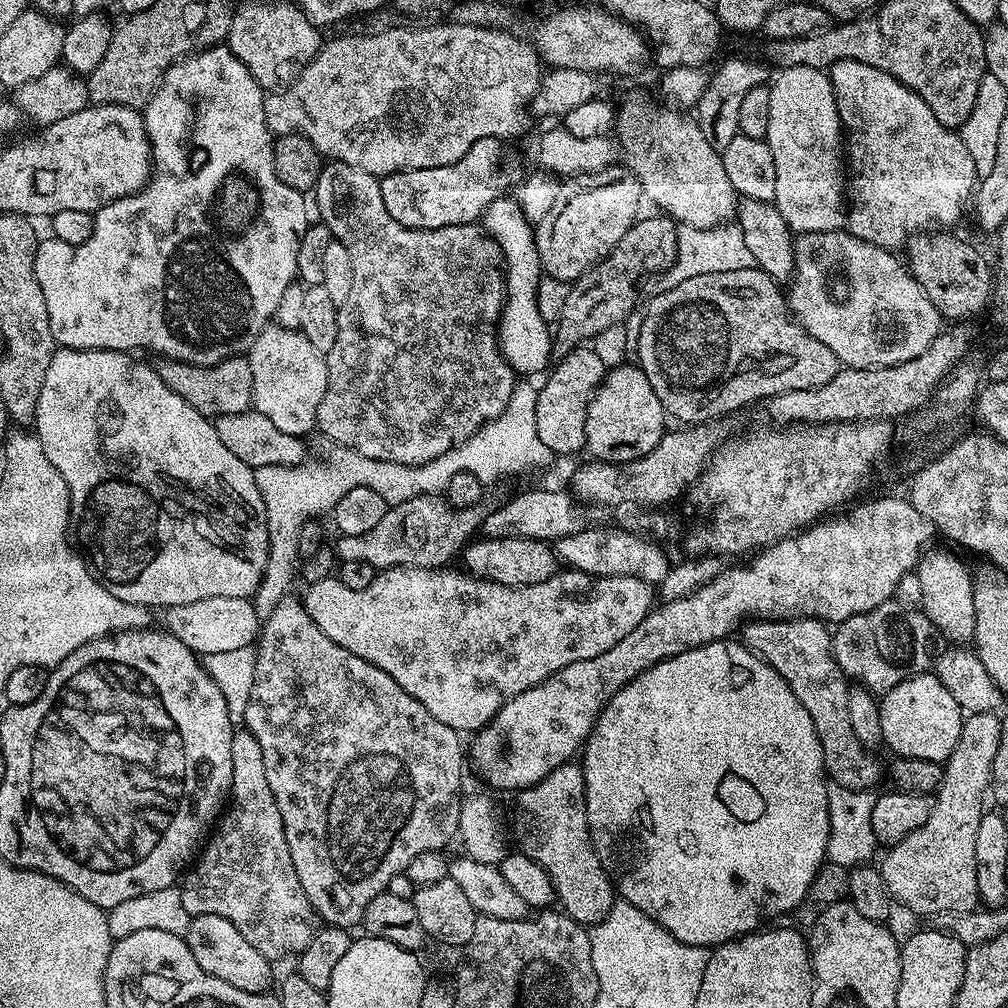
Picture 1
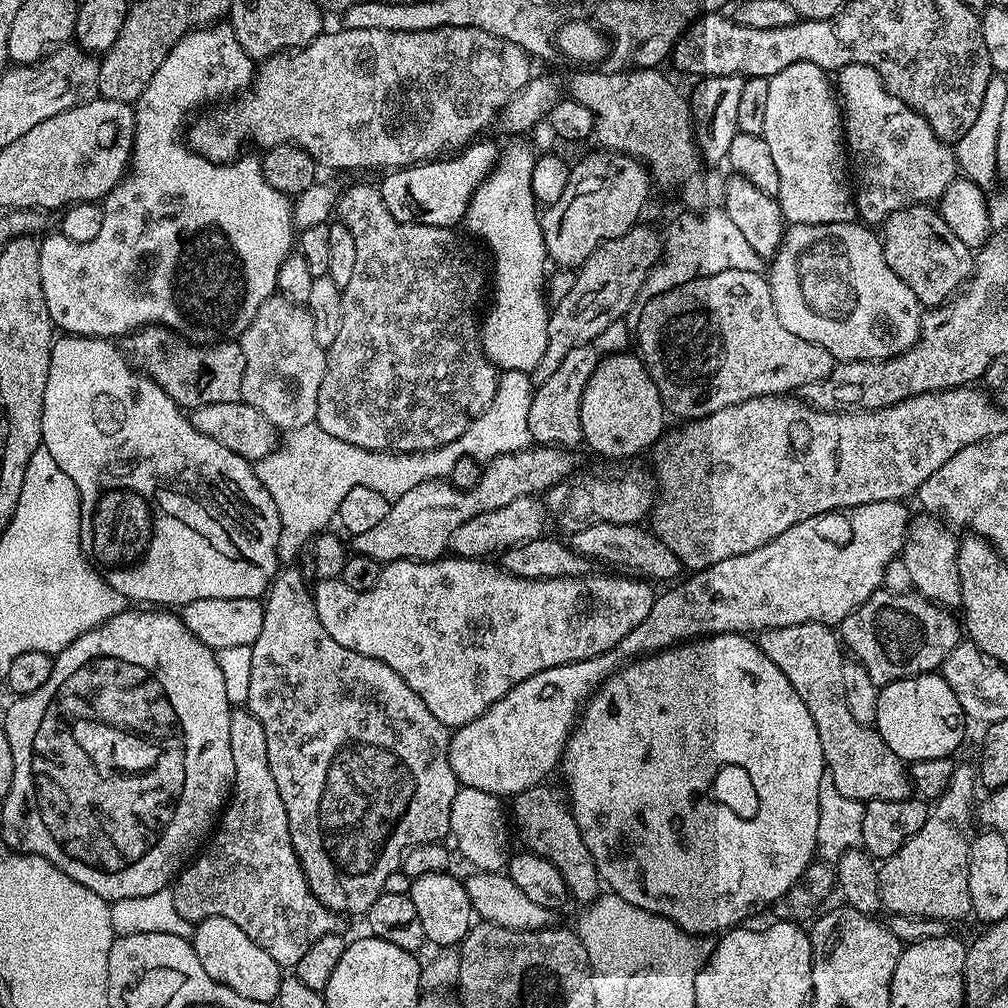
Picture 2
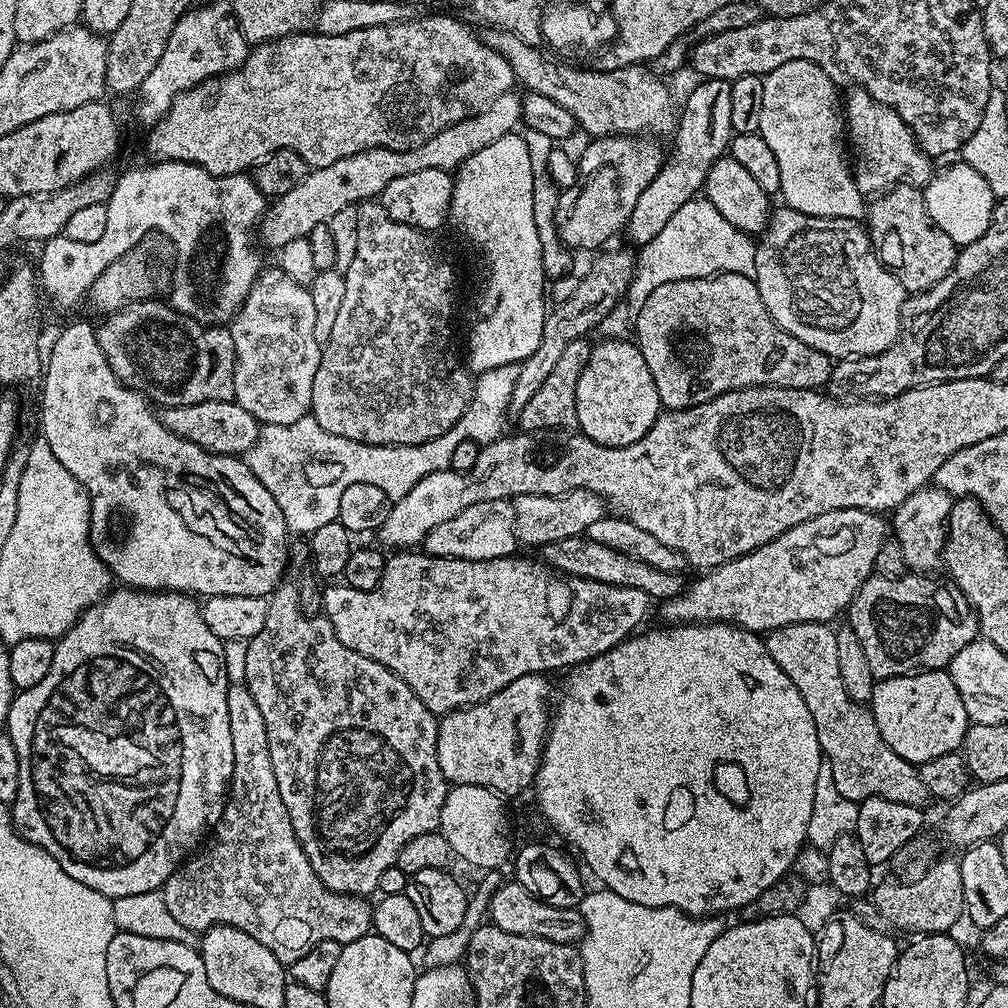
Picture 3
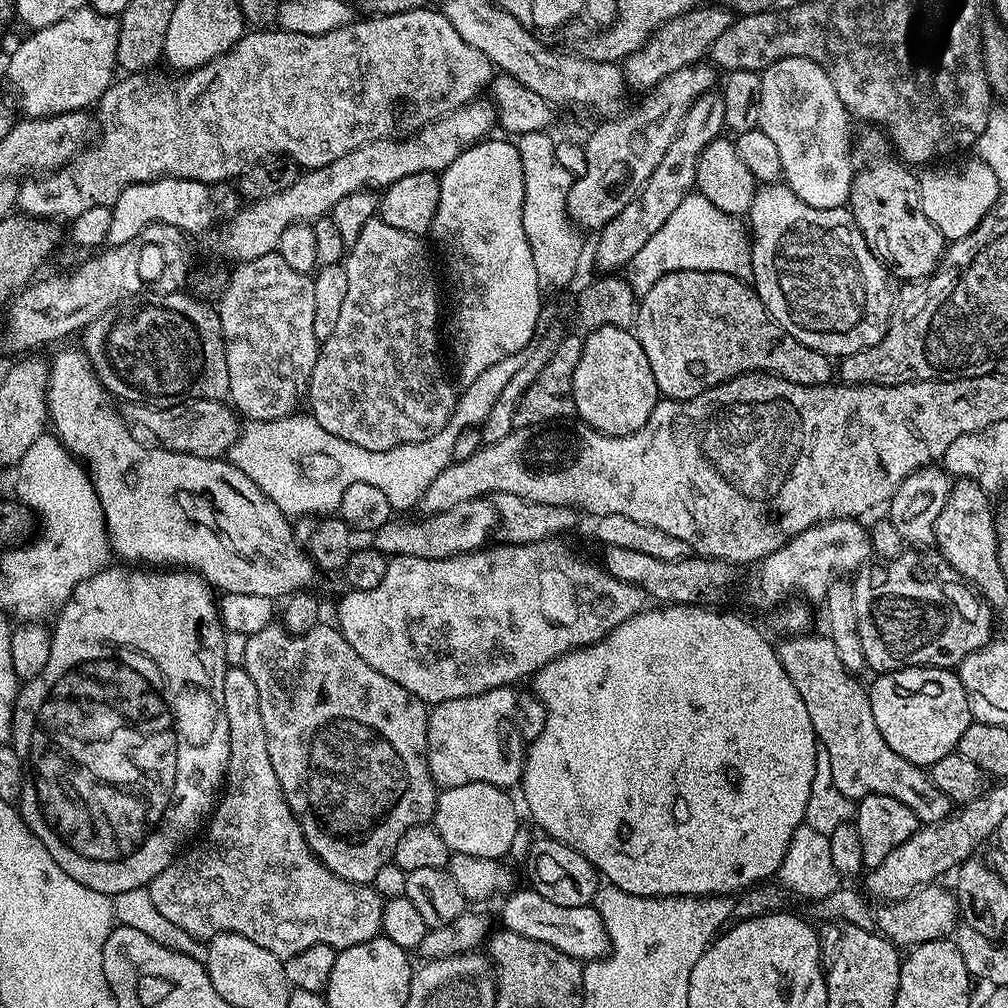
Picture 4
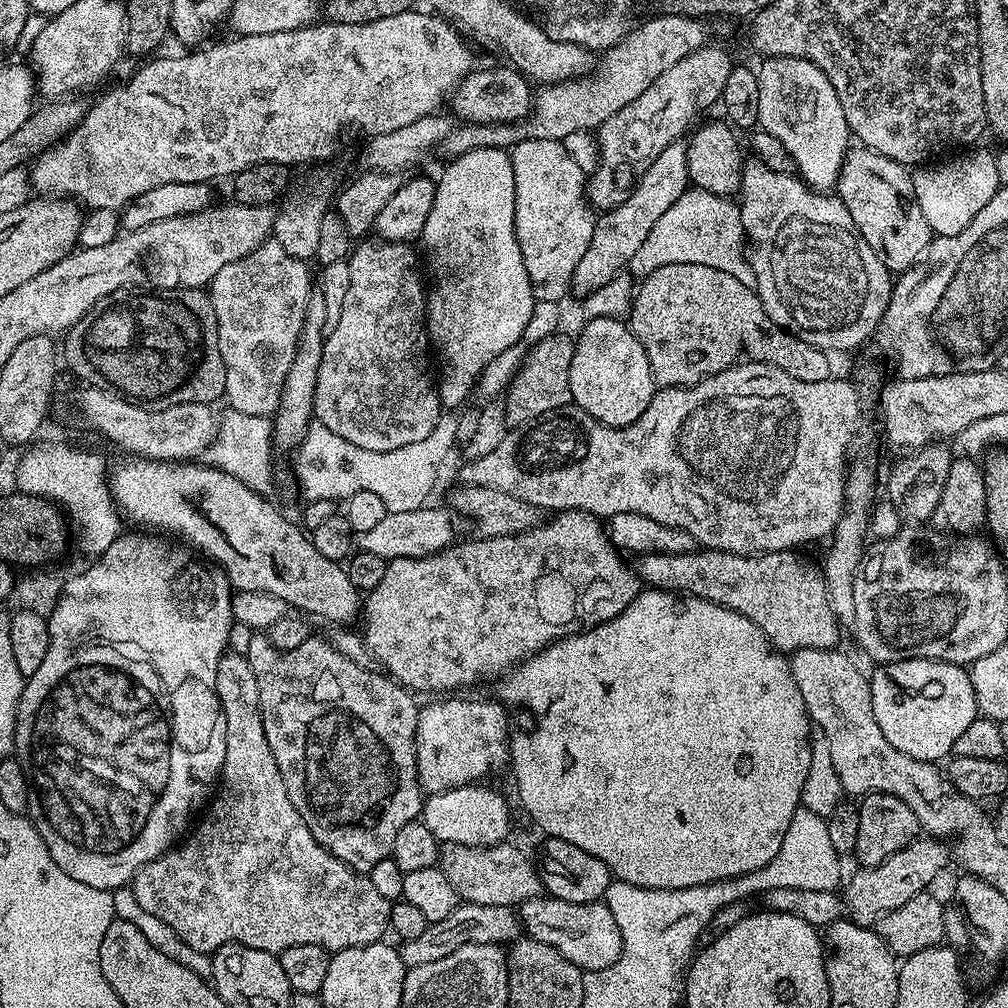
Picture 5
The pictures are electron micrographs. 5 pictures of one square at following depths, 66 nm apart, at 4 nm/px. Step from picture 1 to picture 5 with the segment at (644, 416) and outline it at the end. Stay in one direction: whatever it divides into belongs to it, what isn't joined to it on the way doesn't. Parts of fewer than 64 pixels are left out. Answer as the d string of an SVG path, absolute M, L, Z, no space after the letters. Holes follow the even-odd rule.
M594 318L585 325L580 337L575 337L574 358L570 358L572 403L607 428L630 426L642 418L646 406L650 406L658 391L650 370L650 358L646 358L642 342L638 342L624 320Z

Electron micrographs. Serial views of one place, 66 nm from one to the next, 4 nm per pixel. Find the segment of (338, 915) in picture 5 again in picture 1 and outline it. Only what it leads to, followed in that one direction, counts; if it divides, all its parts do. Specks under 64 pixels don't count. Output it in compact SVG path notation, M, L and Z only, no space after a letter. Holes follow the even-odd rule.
M247 730L233 731L230 762L230 807L179 885L182 906L186 906L192 917L218 914L218 918L234 922L238 934L269 962L284 960L287 956L299 957L300 952L310 946L310 938L318 930L318 920L302 890L302 882L298 882L294 862L290 862L282 814L278 802L274 802L270 782L266 782L266 765L262 762L258 738Z

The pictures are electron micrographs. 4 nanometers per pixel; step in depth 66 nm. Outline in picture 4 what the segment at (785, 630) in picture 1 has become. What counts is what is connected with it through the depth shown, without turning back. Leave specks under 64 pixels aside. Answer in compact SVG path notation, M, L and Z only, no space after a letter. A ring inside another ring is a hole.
M801 634L781 639L781 644L777 643L775 650L786 674L790 674L790 682L798 686L798 694L802 694L802 702L806 702L806 714L810 714L819 747L830 754L830 774L834 774L834 786L838 786L838 790L842 790L842 794L854 802L863 800L865 796L898 798L902 806L910 806L910 810L914 810L921 825L947 820L954 808L953 800L946 798L946 794L934 786L931 775L921 765L906 762L902 754L894 754L894 750L886 746L886 738L882 738L882 730L878 730L878 722L874 722L874 710L870 706L865 685L860 685L856 681L859 679L848 672L846 666L842 666L842 658L838 658L834 642L827 634L812 635Z

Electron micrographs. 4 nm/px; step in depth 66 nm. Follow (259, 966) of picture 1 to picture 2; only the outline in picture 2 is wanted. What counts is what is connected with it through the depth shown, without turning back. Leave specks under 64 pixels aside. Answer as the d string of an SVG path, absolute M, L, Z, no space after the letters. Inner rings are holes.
M206 918L195 925L192 934L192 949L202 962L202 970L222 986L242 994L242 998L254 998L254 1002L266 1002L271 1005L276 999L282 979L282 969L250 934L245 934L239 926L234 926L230 918Z

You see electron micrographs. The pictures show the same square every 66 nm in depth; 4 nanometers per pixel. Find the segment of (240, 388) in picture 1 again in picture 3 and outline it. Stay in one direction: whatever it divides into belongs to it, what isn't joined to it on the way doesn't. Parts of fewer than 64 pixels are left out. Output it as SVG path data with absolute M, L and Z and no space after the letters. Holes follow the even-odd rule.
M160 298L125 304L103 319L104 325L96 328L96 341L100 344L102 354L106 354L110 370L114 370L114 374L126 387L147 396L153 405L173 408L233 399L236 351L234 338L227 327L199 324L197 320L191 320L189 316L176 311L171 303L164 301L163 304Z

